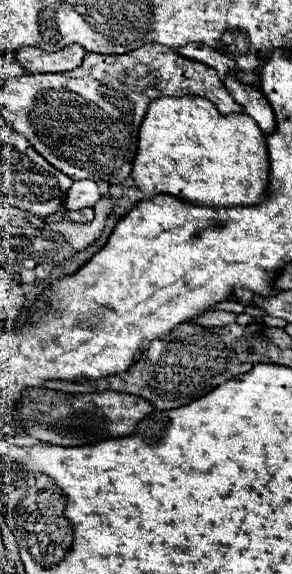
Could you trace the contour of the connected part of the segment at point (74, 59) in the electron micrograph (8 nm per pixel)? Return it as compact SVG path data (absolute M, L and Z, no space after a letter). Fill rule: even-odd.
M68 44L58 52L44 52L28 46L18 50L16 58L28 72L70 72L82 64L86 54L88 52L80 44Z

